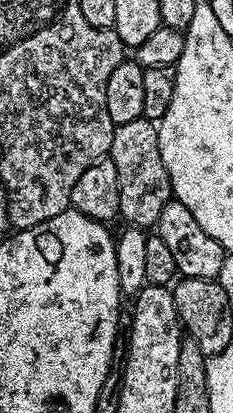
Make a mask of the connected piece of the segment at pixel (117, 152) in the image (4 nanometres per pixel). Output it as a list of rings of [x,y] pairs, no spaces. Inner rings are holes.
[[[143,117],[115,127],[110,157],[114,168],[118,168],[120,218],[126,220],[128,226],[155,227],[158,216],[162,216],[162,208],[174,198],[166,164],[162,164],[157,123]]]

